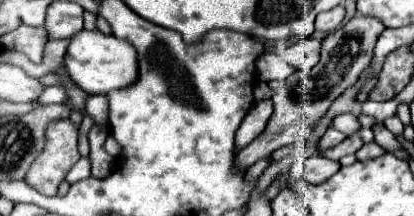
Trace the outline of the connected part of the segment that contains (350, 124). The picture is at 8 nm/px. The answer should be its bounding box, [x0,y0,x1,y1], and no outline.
[332,114,360,136]

